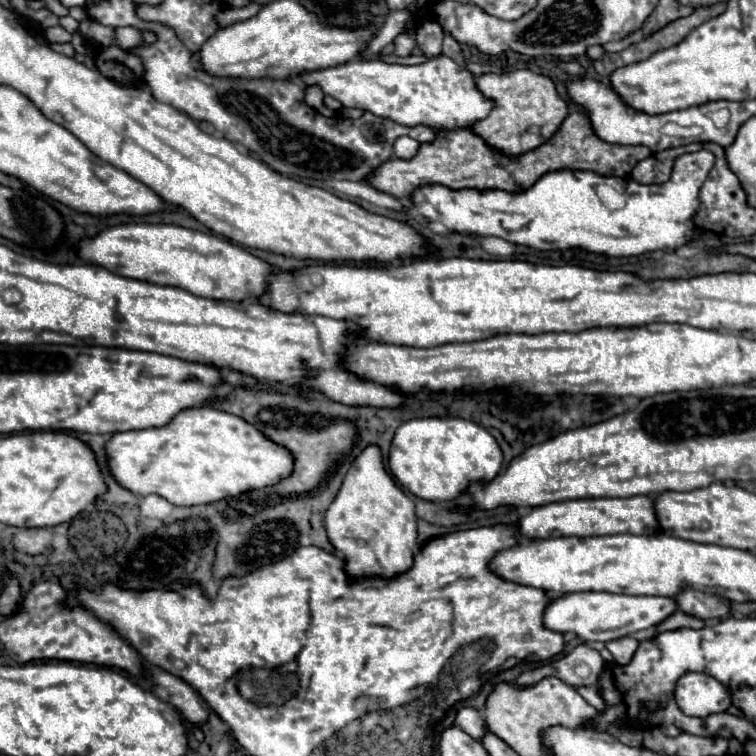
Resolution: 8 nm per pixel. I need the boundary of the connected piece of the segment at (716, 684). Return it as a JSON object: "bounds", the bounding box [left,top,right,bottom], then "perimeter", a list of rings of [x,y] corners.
{"bounds":[675,672,731,716],"perimeter":[[[685,672],[675,684],[677,706],[687,716],[709,716],[715,712],[725,712],[731,704],[727,688],[709,674]]]}

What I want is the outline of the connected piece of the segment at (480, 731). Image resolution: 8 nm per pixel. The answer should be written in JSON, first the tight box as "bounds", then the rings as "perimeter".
{"bounds":[457,708,487,740],"perimeter":[[[461,708],[461,710],[457,712],[457,726],[463,728],[463,730],[465,730],[471,738],[475,738],[475,740],[481,740],[481,738],[485,736],[485,732],[487,732],[485,720],[483,720],[481,714],[479,714],[477,710],[473,710],[473,708]]]}

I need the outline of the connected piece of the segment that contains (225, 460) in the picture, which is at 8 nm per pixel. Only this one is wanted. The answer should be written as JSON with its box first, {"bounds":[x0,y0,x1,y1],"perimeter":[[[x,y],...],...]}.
{"bounds":[105,406,293,506],"perimeter":[[[211,406],[185,408],[161,428],[117,432],[105,442],[105,452],[109,460],[109,472],[123,488],[131,490],[137,496],[157,494],[175,506],[209,504],[227,496],[237,496],[251,488],[263,488],[279,482],[281,478],[291,474],[293,468],[293,458],[283,446],[267,440],[255,426],[247,424],[243,418],[231,416],[229,412],[215,410]]]}

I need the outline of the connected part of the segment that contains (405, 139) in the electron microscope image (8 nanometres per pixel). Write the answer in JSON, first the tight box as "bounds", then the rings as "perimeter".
{"bounds":[393,136,419,158],"perimeter":[[[401,136],[399,140],[395,140],[393,150],[395,150],[397,158],[411,158],[419,150],[419,142],[413,140],[413,138],[409,138],[409,136]]]}

